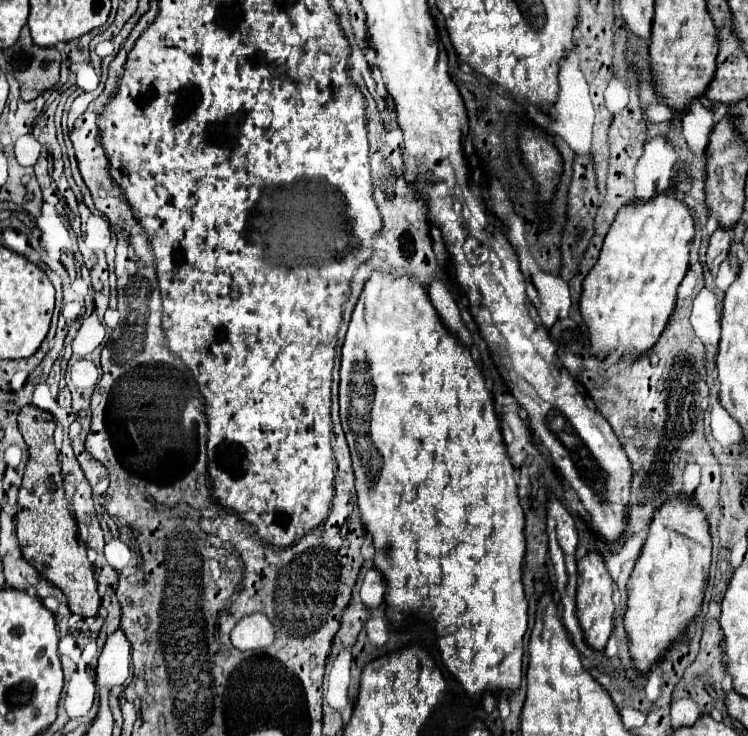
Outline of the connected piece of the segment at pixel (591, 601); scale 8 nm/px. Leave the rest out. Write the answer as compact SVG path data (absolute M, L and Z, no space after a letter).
M597 551L585 553L577 561L579 569L579 581L577 581L577 619L579 625L585 633L585 641L593 649L603 649L611 631L613 631L613 613L615 613L615 603L613 603L613 579L603 563L603 557Z

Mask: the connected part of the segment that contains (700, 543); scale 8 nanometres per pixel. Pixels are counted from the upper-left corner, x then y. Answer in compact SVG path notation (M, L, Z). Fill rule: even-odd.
M675 493L653 515L647 541L627 583L629 599L625 629L629 635L629 653L633 667L647 673L651 665L671 647L695 617L707 587L711 565L709 521L695 495Z

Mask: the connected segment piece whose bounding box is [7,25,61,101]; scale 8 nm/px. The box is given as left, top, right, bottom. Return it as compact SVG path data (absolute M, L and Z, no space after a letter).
M27 25L21 29L17 45L13 45L7 55L11 73L19 81L23 101L33 101L41 91L51 89L59 81L59 51L55 47L35 45Z

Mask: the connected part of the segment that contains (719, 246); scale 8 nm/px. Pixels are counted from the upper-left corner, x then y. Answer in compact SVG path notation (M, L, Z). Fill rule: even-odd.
M717 227L717 231L709 239L709 249L707 249L707 265L713 275L717 275L719 263L727 257L729 245L731 245L731 231Z

